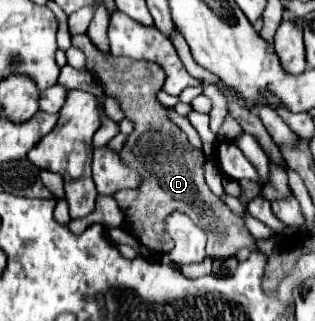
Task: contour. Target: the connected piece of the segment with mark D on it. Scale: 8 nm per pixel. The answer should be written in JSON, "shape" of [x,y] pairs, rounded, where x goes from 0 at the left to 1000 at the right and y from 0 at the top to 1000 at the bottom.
{"shape":[[[238,109],[232,146],[270,165],[276,221],[314,252],[340,302],[378,315],[384,346],[429,389],[378,483],[403,520],[429,526],[448,545],[448,576],[429,589],[378,589],[359,607],[390,657],[397,720],[422,732],[454,769],[492,788],[530,788],[537,776],[549,776],[549,751],[517,720],[517,670],[537,670],[543,657],[581,657],[632,688],[632,701],[657,720],[663,801],[721,807],[746,794],[765,769],[803,776],[810,745],[778,713],[771,682],[727,657],[727,645],[657,583],[638,539],[651,483],[600,452],[587,414],[537,371],[530,340],[492,308],[492,290],[524,259],[524,221],[511,221],[479,190],[435,190],[410,178],[321,165],[276,109]]]}

